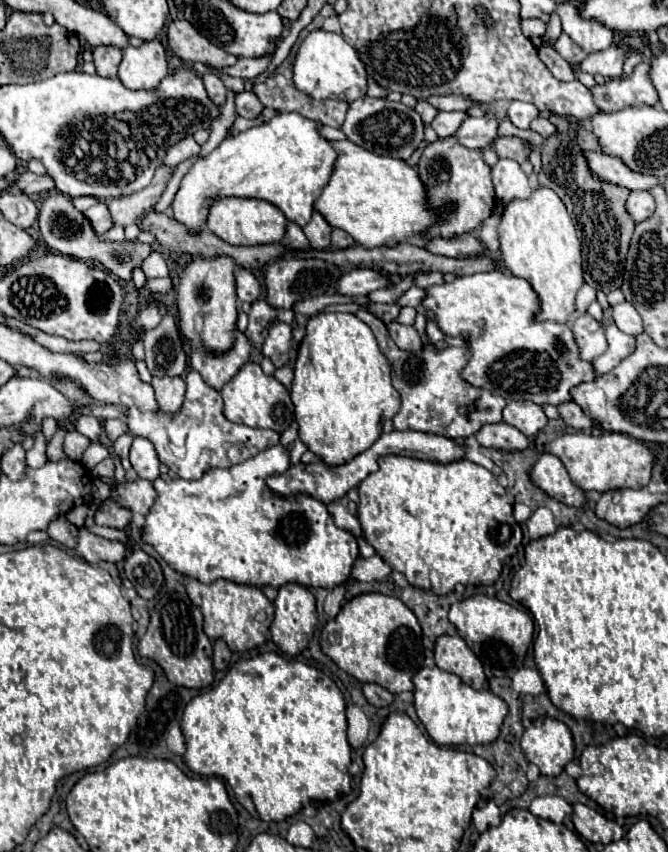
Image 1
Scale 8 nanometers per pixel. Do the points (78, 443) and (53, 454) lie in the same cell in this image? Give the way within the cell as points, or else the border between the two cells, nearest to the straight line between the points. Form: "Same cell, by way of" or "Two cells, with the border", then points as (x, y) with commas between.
Two cells, with the border (67, 428), (67, 434), (64, 438), (64, 450), (66, 451), (66, 454), (69, 456), (69, 459)

